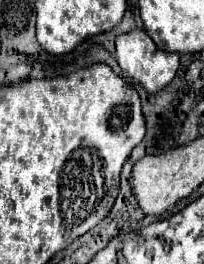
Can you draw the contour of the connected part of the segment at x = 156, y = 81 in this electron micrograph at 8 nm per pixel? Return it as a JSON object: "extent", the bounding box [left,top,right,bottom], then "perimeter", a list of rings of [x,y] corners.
{"extent":[115,30,179,92],"perimeter":[[[145,30],[117,36],[115,46],[115,58],[121,70],[137,80],[147,92],[159,92],[175,78],[179,56],[159,50]]]}

